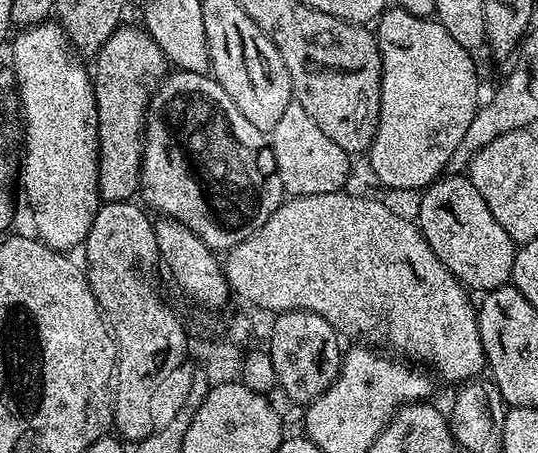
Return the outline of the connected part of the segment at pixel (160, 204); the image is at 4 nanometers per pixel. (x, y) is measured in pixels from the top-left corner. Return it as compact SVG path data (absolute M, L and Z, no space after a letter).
M186 70L170 73L165 81L153 91L153 96L149 100L148 109L145 112L145 128L141 147L140 189L143 194L145 190L146 200L158 210L156 212L158 215L173 218L179 224L191 228L191 232L195 232L195 236L199 236L203 240L203 244L207 244L214 252L228 252L243 240L247 240L269 219L271 212L275 212L275 208L279 208L283 201L281 177L277 171L273 148L266 131L255 128L255 124L251 124L251 120L247 120L247 116L243 116L243 112L239 112L239 108L235 108L235 100L231 100L231 96L227 96L227 92L223 92L223 88L216 78L209 74L196 74Z

